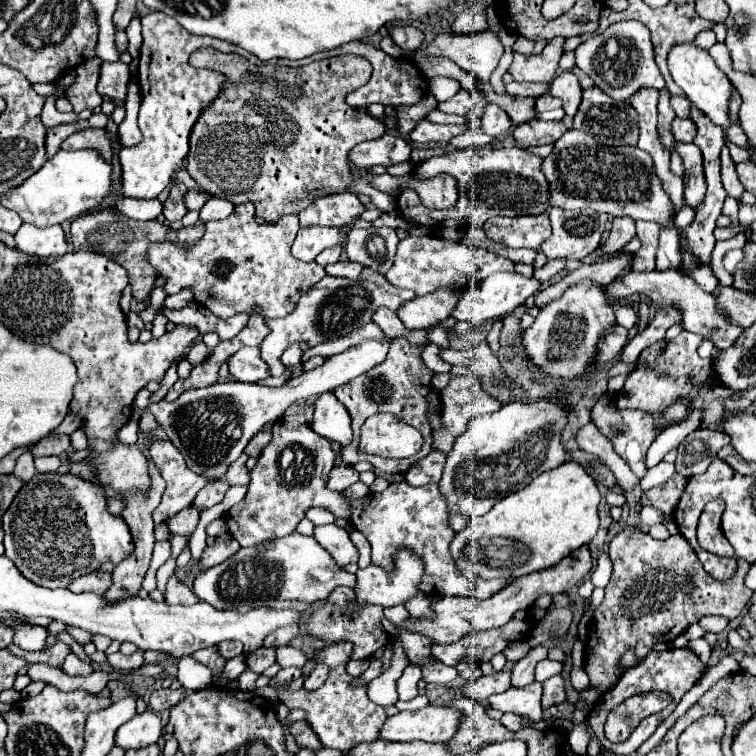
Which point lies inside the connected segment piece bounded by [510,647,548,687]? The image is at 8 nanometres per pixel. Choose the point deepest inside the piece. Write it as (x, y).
(523, 672)

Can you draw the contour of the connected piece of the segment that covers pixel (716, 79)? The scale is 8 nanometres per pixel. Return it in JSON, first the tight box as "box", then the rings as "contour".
{"box":[668,41,748,149],"contour":[[[690,41],[690,43],[676,43],[668,51],[668,69],[670,69],[672,79],[676,81],[676,85],[682,87],[682,91],[688,95],[688,99],[700,111],[704,111],[714,123],[718,123],[726,131],[726,135],[728,135],[728,139],[732,143],[736,143],[738,147],[746,149],[748,147],[748,141],[746,141],[746,135],[742,133],[740,125],[728,121],[728,99],[730,99],[734,87],[732,87],[730,79],[716,67],[716,63],[708,55],[708,51],[702,49],[702,47],[698,47],[698,45],[694,45],[694,41]]]}

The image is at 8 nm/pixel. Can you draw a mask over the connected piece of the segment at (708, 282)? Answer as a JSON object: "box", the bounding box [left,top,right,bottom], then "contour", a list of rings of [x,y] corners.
{"box":[684,253,720,293],"contour":[[[684,253],[684,263],[688,265],[690,269],[690,277],[706,291],[706,293],[716,293],[720,287],[718,287],[718,279],[714,277],[712,269],[710,267],[696,267],[692,263],[692,255],[690,253]]]}

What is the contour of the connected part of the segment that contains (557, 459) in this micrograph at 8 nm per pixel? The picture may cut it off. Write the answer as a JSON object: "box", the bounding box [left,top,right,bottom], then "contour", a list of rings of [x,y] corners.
{"box":[438,399,568,517],"contour":[[[548,399],[530,405],[508,403],[496,413],[474,417],[446,457],[438,483],[448,511],[464,517],[480,517],[502,497],[524,489],[534,477],[564,463],[566,451],[560,433],[566,423],[568,409]]]}

